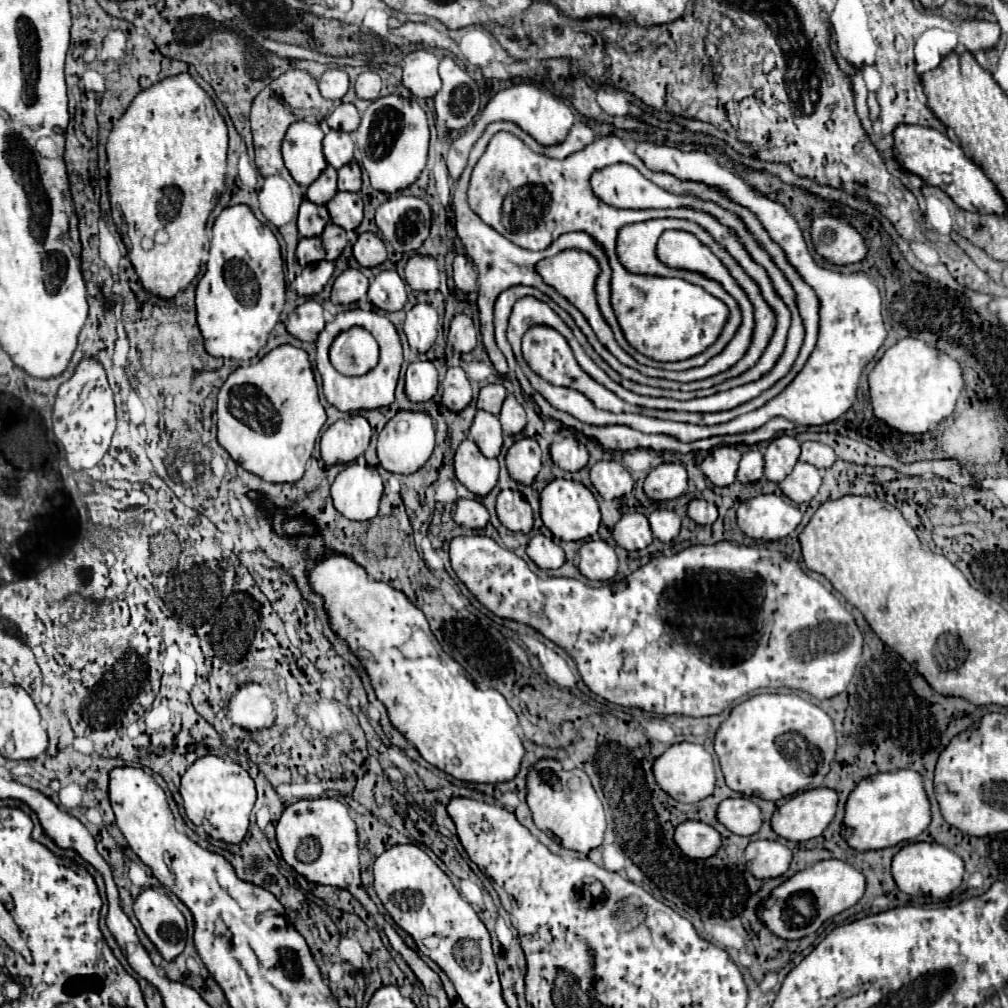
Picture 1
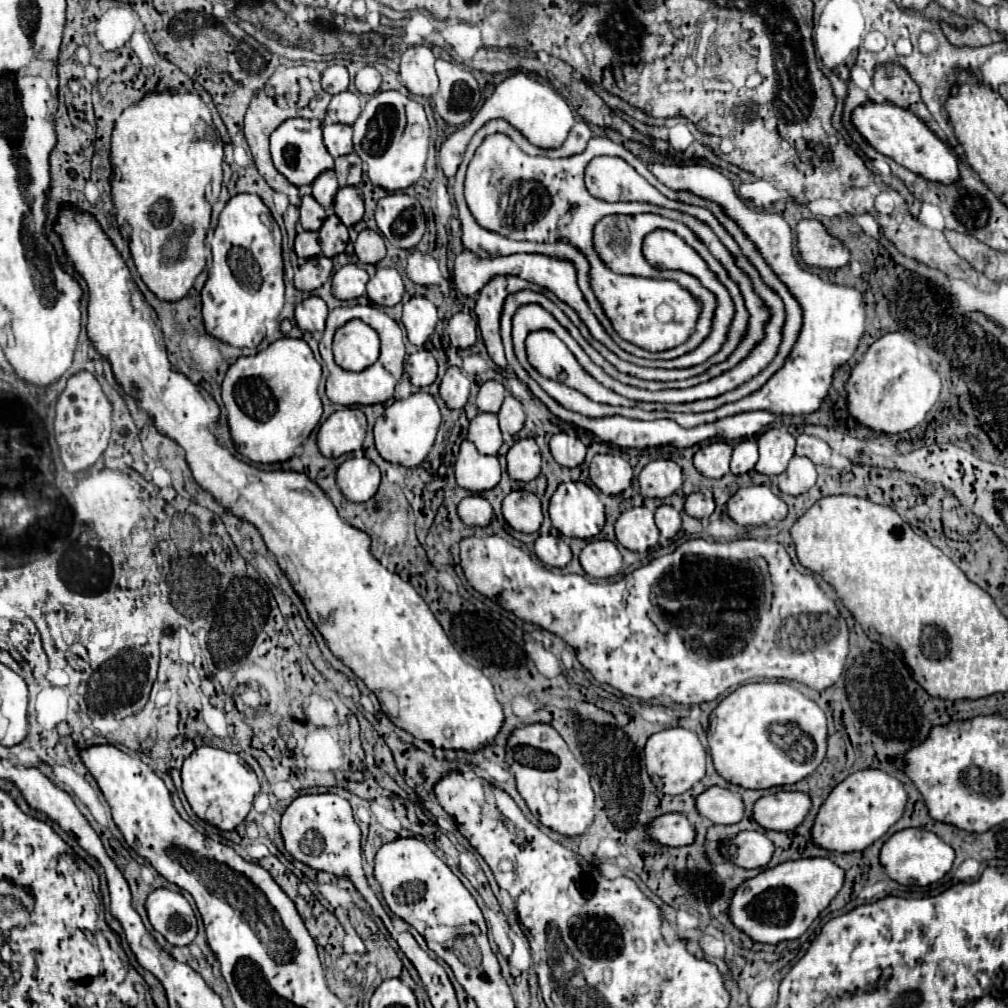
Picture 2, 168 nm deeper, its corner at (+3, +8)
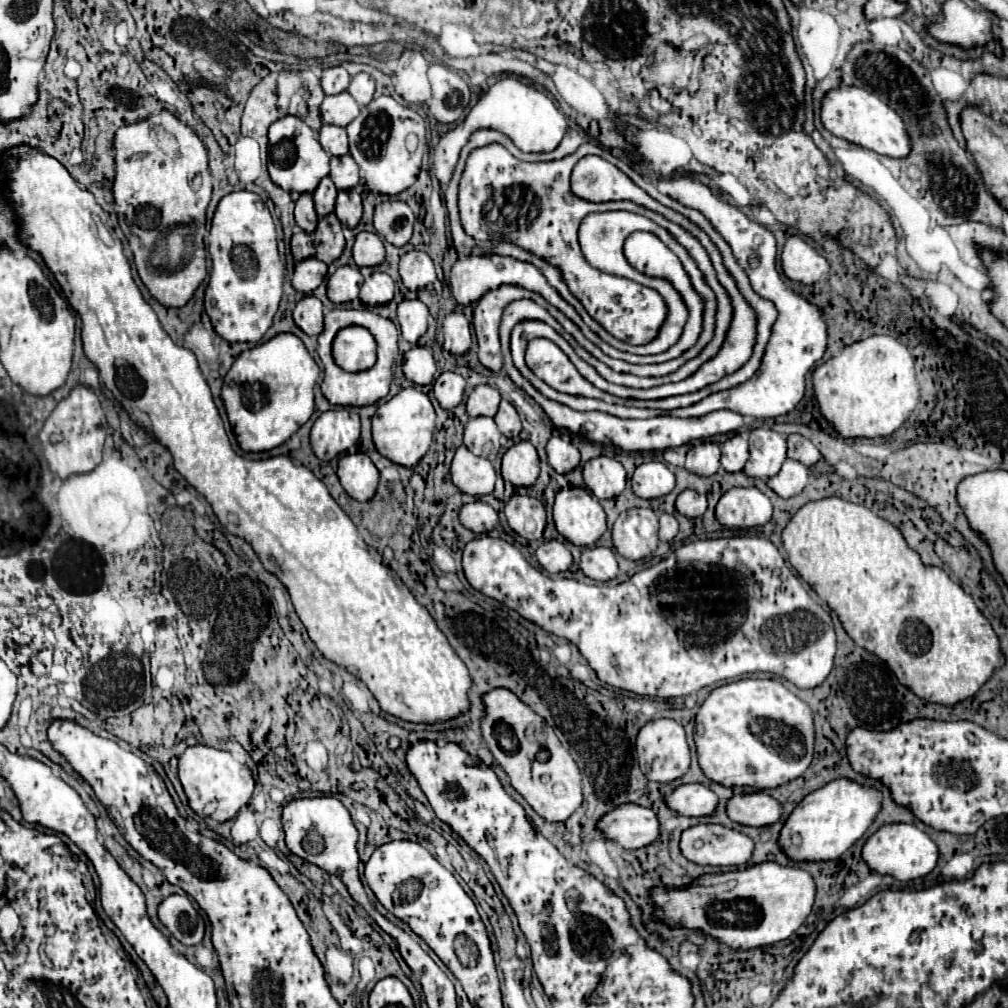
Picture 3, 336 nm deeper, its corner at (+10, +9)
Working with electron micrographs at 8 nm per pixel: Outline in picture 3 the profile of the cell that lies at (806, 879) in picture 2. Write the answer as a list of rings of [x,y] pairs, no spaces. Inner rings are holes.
[[[759,863],[747,869],[703,875],[683,889],[653,889],[655,917],[671,927],[699,929],[733,949],[753,949],[791,937],[809,917],[815,903],[815,879],[809,871]]]

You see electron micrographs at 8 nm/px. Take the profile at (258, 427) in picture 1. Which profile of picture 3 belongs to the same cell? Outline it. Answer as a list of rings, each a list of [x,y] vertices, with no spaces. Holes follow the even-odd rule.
[[[279,333],[267,343],[243,351],[233,361],[221,387],[221,399],[239,447],[247,453],[263,453],[283,445],[311,419],[317,377],[315,359],[293,333]]]

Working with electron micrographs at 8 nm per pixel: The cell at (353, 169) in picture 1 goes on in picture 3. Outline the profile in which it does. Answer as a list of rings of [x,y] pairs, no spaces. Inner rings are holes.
[[[351,155],[331,157],[329,177],[337,189],[353,189],[359,183],[359,167]]]

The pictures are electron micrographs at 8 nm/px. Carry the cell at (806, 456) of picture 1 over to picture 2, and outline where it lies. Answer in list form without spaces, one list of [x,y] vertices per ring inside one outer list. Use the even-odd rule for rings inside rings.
[[[800,434],[796,438],[796,456],[806,456],[810,458],[814,464],[824,464],[830,460],[830,446],[826,442],[822,442],[820,438],[816,436],[806,436],[806,434]]]

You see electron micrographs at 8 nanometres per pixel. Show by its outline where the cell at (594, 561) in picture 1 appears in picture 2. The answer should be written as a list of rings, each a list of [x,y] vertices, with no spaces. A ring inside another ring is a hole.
[[[592,540],[582,550],[580,564],[592,578],[610,578],[622,568],[622,554],[610,540]]]

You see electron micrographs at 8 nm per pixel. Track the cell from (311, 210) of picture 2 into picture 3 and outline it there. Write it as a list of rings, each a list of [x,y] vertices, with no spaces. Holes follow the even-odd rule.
[[[301,193],[301,197],[297,199],[297,203],[295,203],[295,221],[303,231],[307,231],[307,233],[315,231],[319,217],[315,213],[311,193]]]

